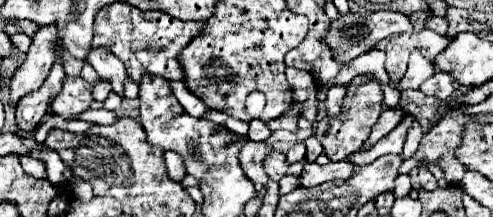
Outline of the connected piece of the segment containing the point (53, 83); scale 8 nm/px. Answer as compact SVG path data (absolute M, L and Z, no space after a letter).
M57 59L49 77L45 79L45 83L39 87L39 91L33 91L29 95L25 95L19 105L17 105L17 127L19 131L35 131L37 125L41 123L41 119L45 117L45 113L49 111L51 101L57 97L61 85L63 85L63 63Z

